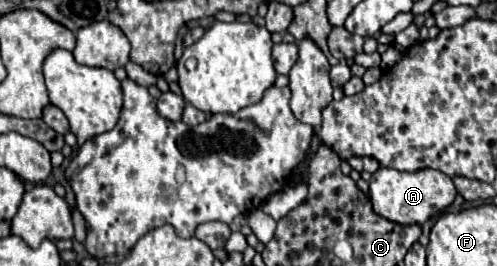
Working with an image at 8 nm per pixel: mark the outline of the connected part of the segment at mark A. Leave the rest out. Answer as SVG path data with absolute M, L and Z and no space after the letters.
M378 168L370 178L370 202L376 214L398 224L422 224L438 214L456 198L452 178L440 170L424 168L418 172L400 172L396 168Z

